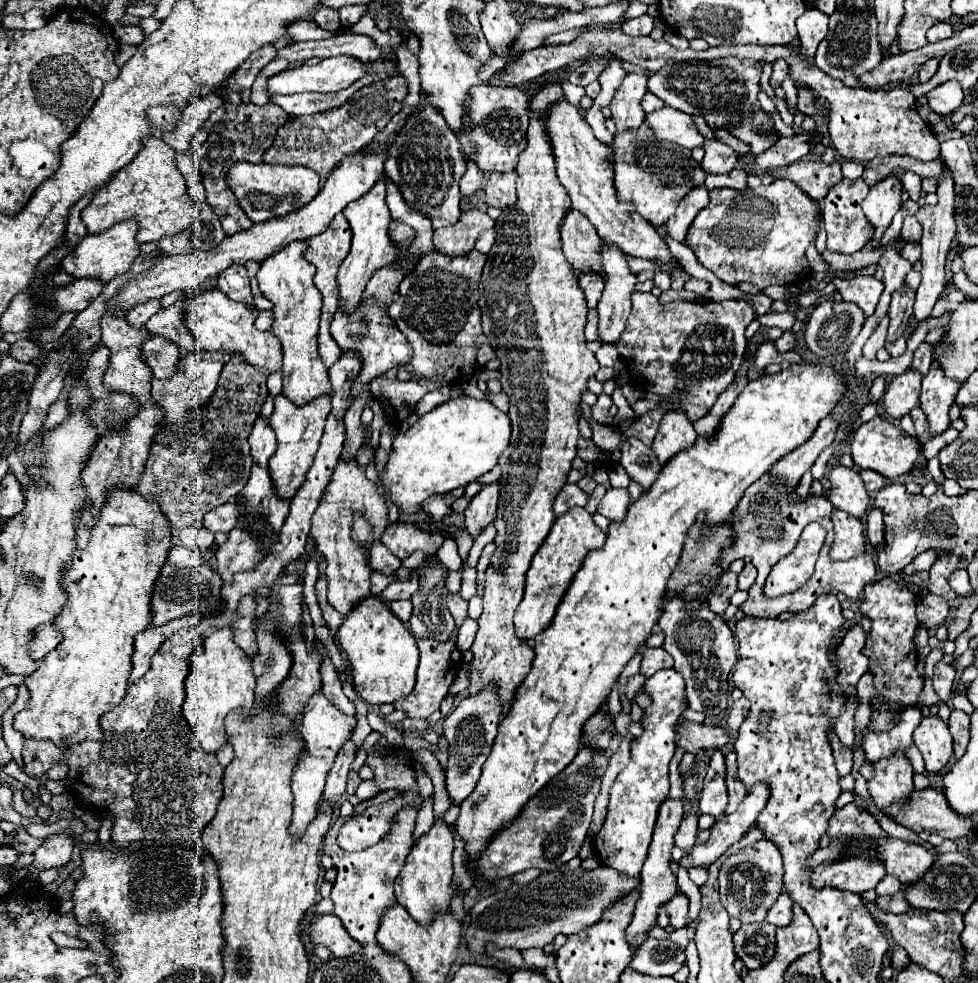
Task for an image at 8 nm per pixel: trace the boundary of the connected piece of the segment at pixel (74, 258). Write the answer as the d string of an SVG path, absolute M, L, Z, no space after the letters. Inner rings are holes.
M134 219L122 221L102 233L96 235L86 235L76 249L70 251L70 255L62 261L62 269L76 279L84 277L94 277L104 283L108 283L112 277L118 277L120 273L128 271L128 265L132 265L132 259L140 255L140 245L136 243L136 233L138 233L138 223Z

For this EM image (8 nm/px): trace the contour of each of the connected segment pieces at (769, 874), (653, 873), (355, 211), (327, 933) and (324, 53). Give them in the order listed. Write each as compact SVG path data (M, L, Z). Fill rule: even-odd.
M758 841L742 849L736 857L730 857L720 867L720 899L730 917L740 919L742 923L764 921L768 909L782 891L782 855L772 841Z
M668 799L664 801L664 805L660 807L660 813L658 813L658 821L656 821L656 827L654 827L654 835L652 835L652 843L648 847L648 855L646 855L646 861L642 865L642 885L640 885L640 899L636 903L636 909L634 909L634 917L632 917L632 923L628 925L626 929L626 941L630 945L630 949L638 949L646 939L648 939L648 931L656 925L656 919L658 919L658 909L660 905L668 903L670 897L676 895L676 875L672 873L670 869L670 857L672 857L672 837L682 821L682 801L680 799Z
M380 179L364 197L360 197L360 201L354 201L352 205L348 205L348 209L344 209L344 215L348 217L350 227L354 229L352 235L352 249L348 253L348 257L340 263L338 269L338 311L344 315L350 315L358 309L360 305L360 297L362 291L368 283L368 279L384 265L388 265L388 261L396 261L398 255L402 253L402 247L396 245L394 241L390 241L388 235L388 223L392 221L388 205L384 201L386 197L386 179Z
M320 915L310 923L308 937L314 945L326 945L334 957L350 957L352 953L360 951L360 945L356 945L344 927L340 925L340 919L336 915Z
M344 33L340 37L330 37L324 41L304 41L304 43L290 43L288 47L278 51L278 57L286 61L306 61L312 57L334 57L334 55L354 55L360 61L374 61L380 57L380 47L374 45L374 39L368 35Z

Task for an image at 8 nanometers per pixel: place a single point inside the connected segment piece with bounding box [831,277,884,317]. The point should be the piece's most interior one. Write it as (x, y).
(863, 291)

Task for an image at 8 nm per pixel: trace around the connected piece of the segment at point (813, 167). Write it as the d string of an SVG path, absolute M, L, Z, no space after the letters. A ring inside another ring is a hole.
M820 159L796 161L796 163L780 167L780 169L770 169L768 175L772 175L774 179L788 179L788 181L796 183L816 203L818 213L822 209L822 199L842 179L838 161L834 161L832 165L824 165Z

